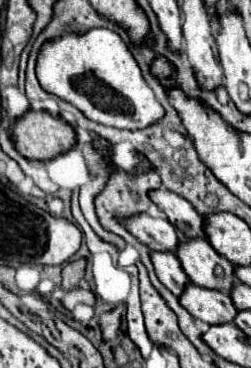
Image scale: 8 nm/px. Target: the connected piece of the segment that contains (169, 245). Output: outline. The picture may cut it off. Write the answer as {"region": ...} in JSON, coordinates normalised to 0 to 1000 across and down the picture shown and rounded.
{"region":[[[550,582],[502,598],[502,620],[622,685],[693,685],[693,663],[709,663],[709,630],[661,592]]]}

